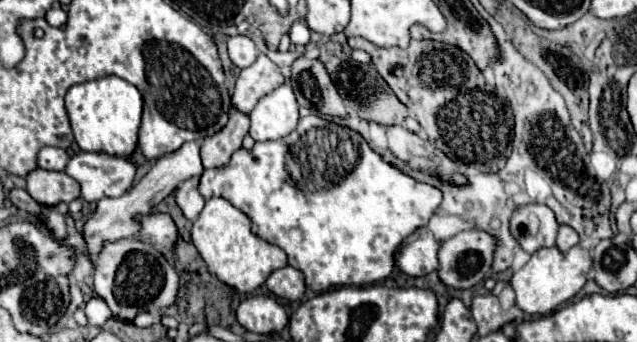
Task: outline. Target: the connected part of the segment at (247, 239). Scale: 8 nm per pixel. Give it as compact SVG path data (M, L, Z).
M213 197L205 203L203 211L199 213L197 221L193 223L193 243L197 251L201 253L203 261L207 263L209 271L215 273L223 283L229 287L235 287L237 291L251 293L257 289L275 269L281 269L287 265L287 255L277 245L267 243L265 239L257 237L251 231L249 217L233 207L229 201L221 197Z

